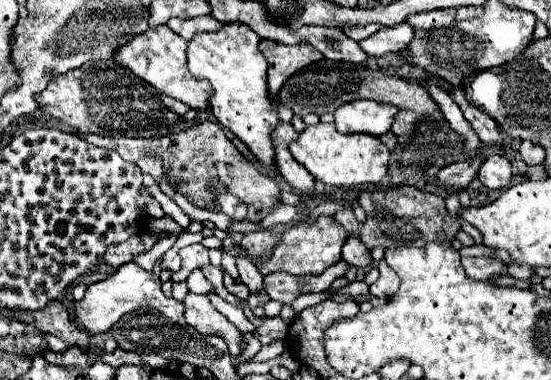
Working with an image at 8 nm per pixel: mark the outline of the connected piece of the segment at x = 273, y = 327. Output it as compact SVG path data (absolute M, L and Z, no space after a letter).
M280 317L264 319L254 331L254 335L260 339L262 345L268 345L276 339L286 339L286 333L288 333L288 325Z

